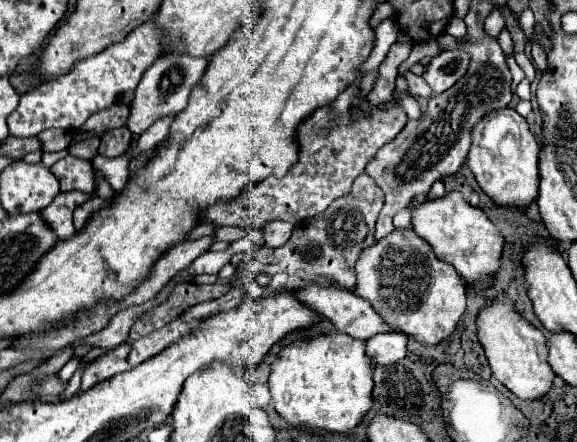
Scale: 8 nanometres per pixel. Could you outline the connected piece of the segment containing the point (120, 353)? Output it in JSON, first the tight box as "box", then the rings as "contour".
{"box":[81,344,131,390],"contour":[[[123,344],[123,346],[115,348],[115,350],[105,352],[93,364],[89,364],[89,368],[85,368],[85,372],[83,372],[81,390],[91,390],[95,384],[103,382],[103,378],[111,378],[115,374],[131,370],[131,366],[127,364],[129,348],[131,348],[129,344]]]}

